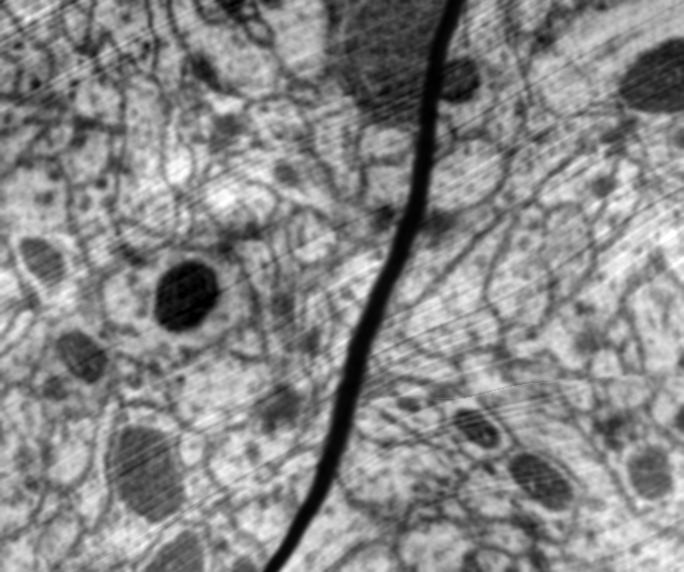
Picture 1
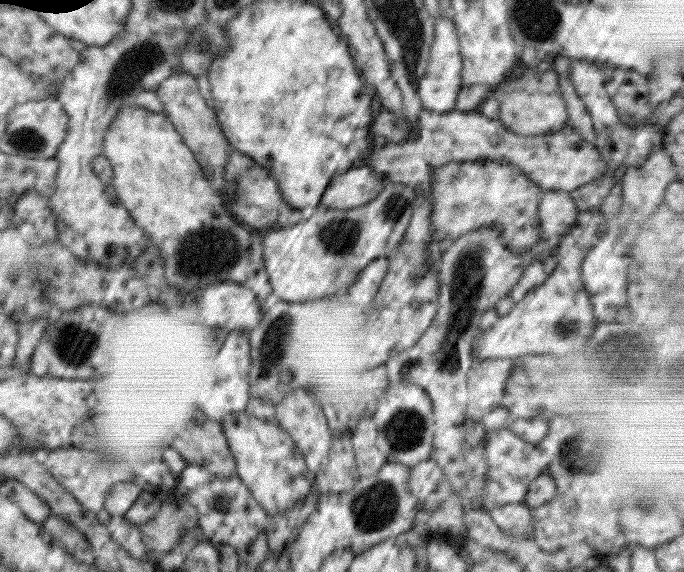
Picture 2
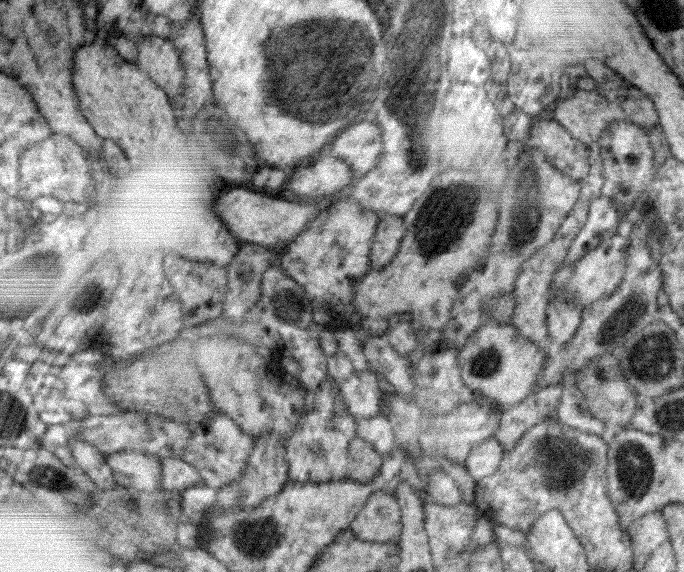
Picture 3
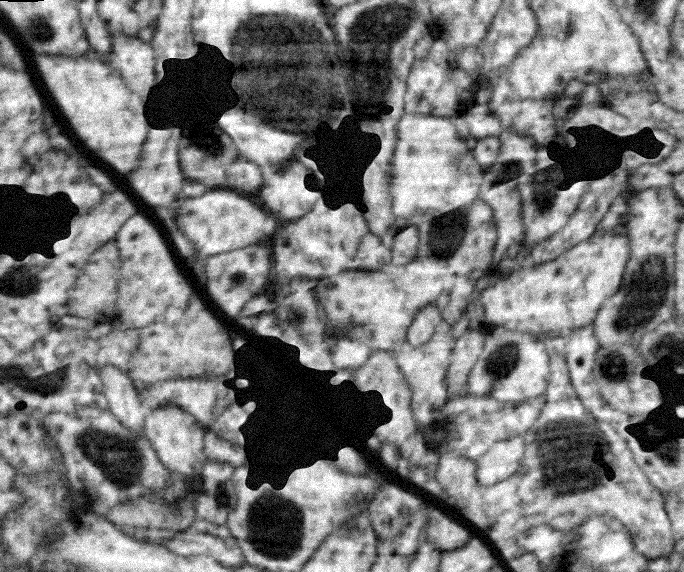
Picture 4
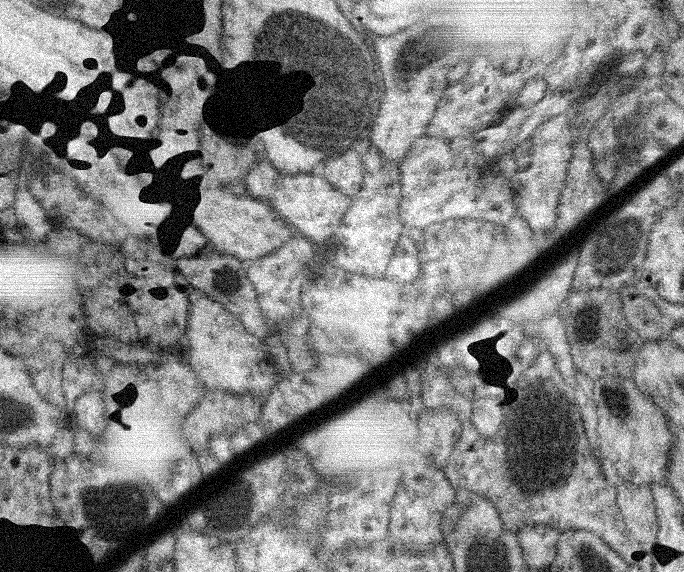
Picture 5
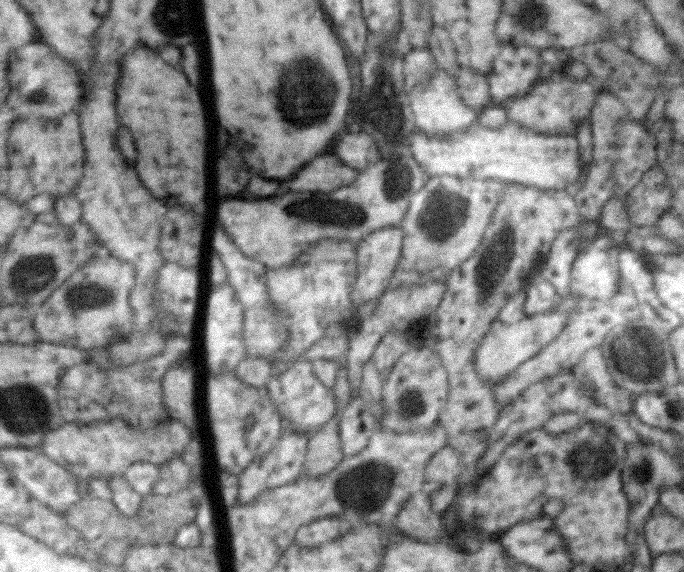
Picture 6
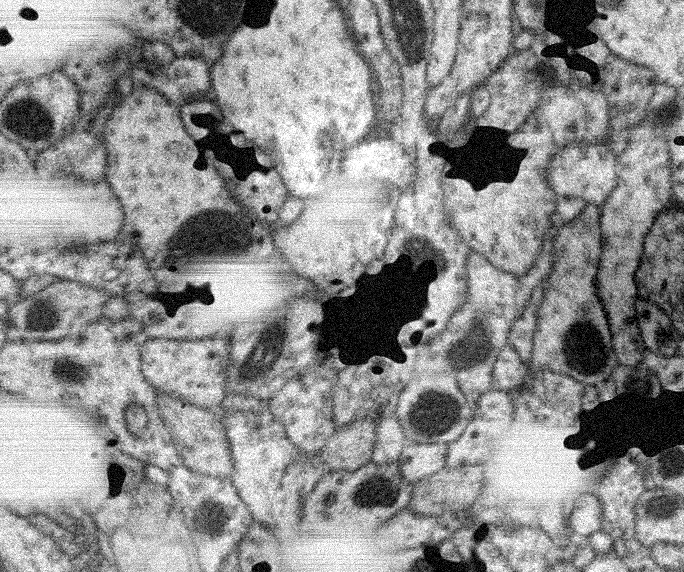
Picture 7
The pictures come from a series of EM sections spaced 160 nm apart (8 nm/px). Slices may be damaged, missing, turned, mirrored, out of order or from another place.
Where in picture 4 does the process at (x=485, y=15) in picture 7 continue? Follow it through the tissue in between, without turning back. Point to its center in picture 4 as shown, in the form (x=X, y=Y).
(x=464, y=3)

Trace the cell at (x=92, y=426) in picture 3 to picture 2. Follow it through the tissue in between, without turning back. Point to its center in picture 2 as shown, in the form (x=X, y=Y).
(x=87, y=474)

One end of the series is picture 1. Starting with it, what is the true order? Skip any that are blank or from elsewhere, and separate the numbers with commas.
1, 5, 4, 3, 6, 2, 7

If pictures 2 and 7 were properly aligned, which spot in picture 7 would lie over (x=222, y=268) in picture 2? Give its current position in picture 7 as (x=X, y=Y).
(x=229, y=248)

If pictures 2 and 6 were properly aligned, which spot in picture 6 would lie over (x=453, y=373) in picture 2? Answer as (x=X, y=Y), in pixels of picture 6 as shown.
(x=468, y=350)

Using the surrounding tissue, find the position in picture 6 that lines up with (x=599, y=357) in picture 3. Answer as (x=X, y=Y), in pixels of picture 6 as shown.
(x=594, y=348)

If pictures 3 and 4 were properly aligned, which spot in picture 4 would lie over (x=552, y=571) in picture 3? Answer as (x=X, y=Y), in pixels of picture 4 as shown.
(x=579, y=560)

